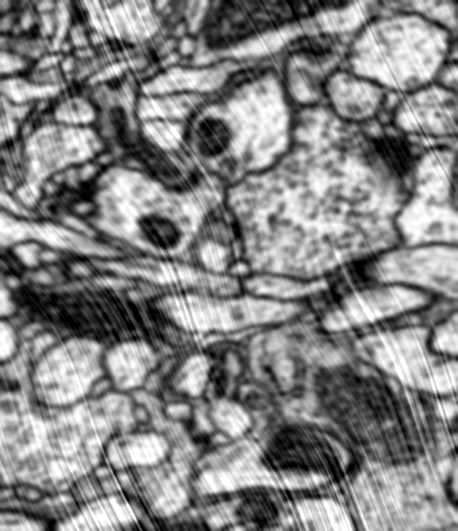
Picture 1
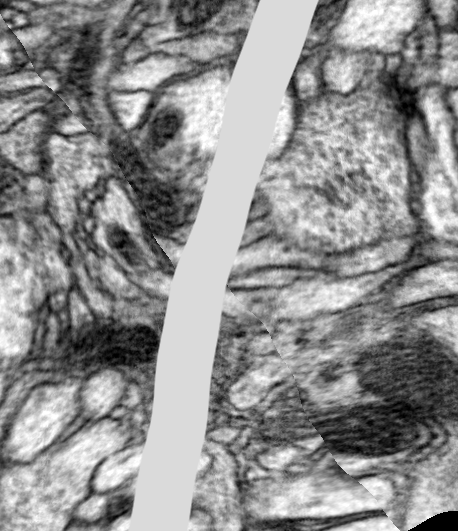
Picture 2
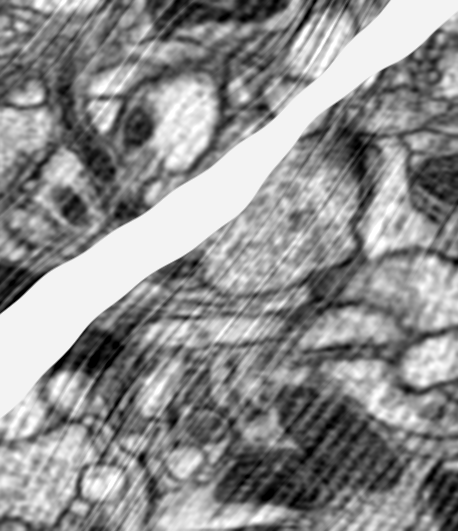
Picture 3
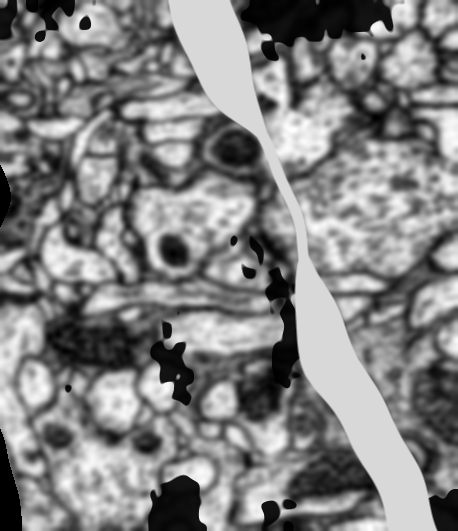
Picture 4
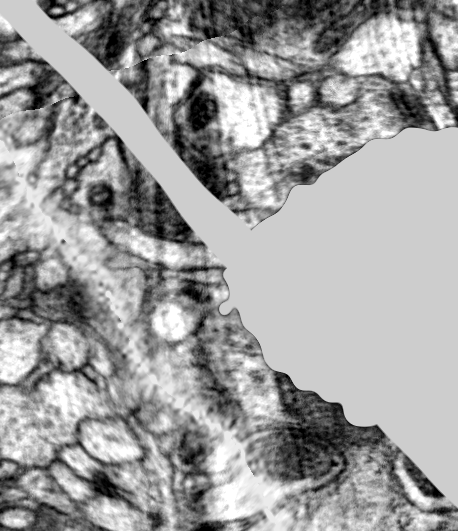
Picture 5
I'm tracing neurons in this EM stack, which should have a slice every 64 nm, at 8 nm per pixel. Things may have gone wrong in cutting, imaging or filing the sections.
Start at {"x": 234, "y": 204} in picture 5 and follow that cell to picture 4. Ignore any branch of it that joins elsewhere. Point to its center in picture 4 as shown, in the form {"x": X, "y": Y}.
{"x": 237, "y": 271}

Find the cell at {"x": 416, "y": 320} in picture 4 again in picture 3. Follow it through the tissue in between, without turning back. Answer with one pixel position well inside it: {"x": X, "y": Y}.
{"x": 338, "y": 328}

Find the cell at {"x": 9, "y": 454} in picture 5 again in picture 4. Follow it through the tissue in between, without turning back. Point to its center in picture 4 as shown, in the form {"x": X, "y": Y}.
{"x": 124, "y": 483}

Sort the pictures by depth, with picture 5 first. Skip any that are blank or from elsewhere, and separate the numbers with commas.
5, 2, 3, 1, 4

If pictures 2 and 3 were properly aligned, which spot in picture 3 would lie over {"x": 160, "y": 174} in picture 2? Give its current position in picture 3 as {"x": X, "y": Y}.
{"x": 129, "y": 183}

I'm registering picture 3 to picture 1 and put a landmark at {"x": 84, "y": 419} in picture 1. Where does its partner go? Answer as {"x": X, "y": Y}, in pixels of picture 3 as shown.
{"x": 54, "y": 450}

